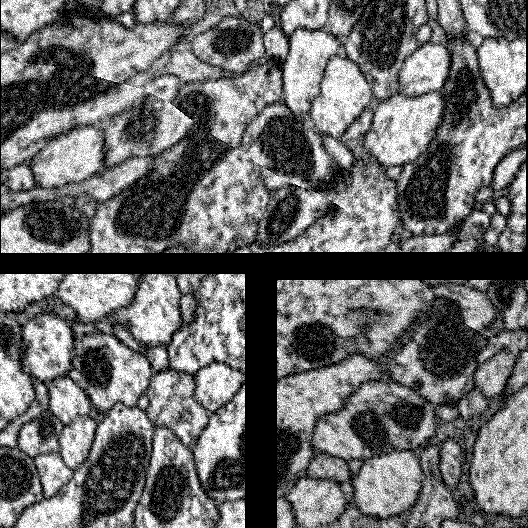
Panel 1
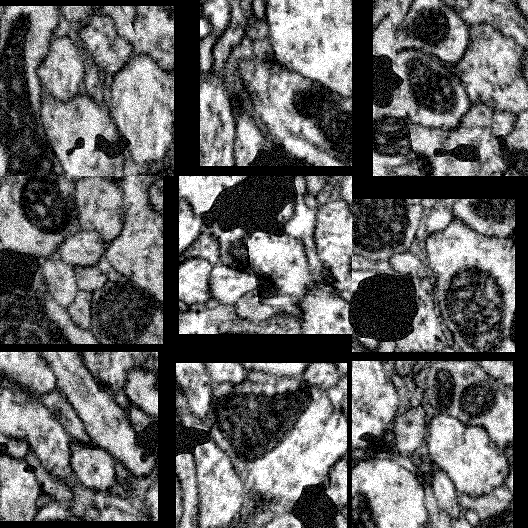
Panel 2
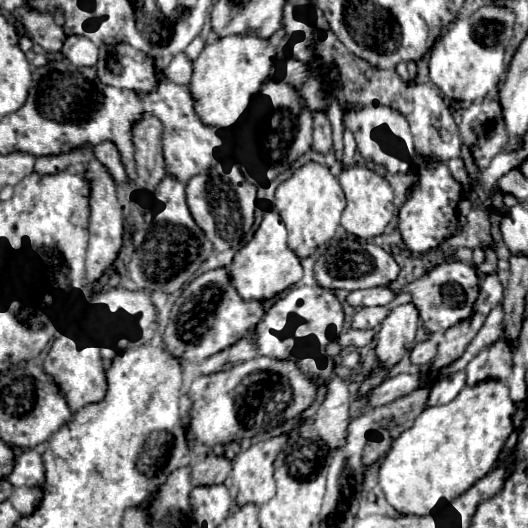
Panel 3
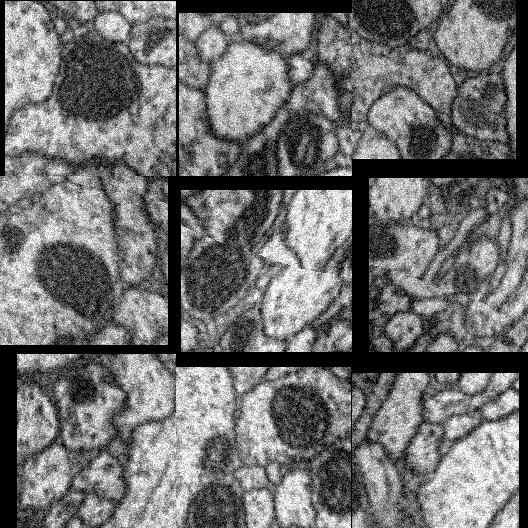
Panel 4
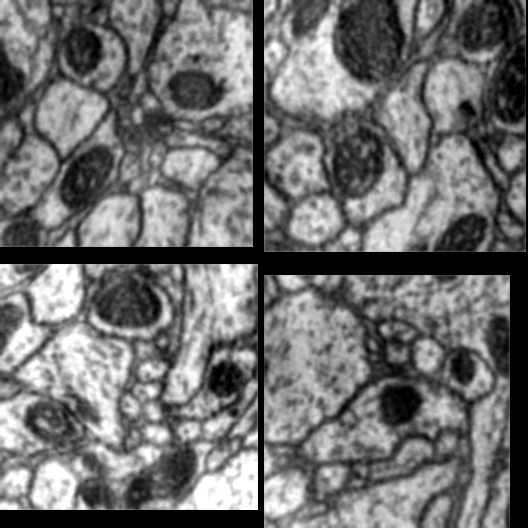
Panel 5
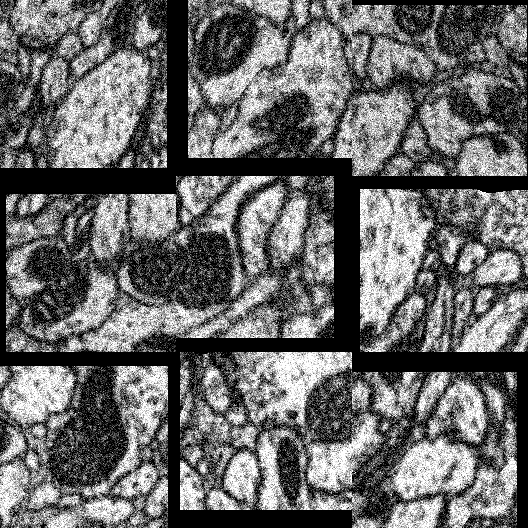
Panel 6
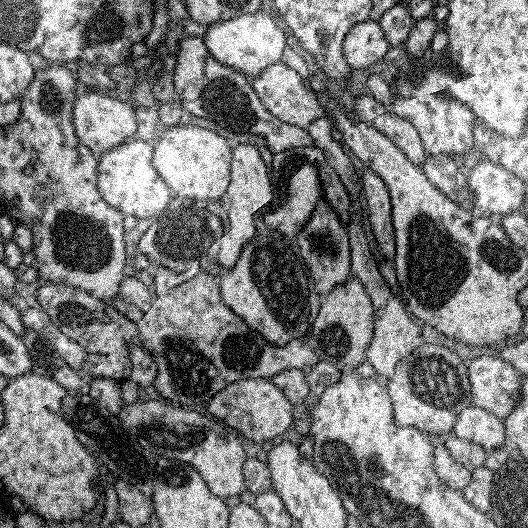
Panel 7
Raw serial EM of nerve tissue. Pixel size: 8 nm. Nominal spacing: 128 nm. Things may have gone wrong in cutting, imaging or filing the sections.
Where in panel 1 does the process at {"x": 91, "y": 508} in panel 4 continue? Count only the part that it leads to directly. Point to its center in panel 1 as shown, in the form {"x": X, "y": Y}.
{"x": 75, "y": 444}

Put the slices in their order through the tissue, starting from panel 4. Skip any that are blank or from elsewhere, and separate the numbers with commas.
4, 3, 5, 7, 6, 2, 1

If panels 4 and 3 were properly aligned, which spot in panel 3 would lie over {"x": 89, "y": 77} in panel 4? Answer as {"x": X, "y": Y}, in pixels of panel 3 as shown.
{"x": 60, "y": 94}

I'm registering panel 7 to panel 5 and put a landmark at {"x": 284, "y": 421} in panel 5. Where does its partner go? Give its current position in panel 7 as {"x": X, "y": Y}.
{"x": 509, "y": 108}

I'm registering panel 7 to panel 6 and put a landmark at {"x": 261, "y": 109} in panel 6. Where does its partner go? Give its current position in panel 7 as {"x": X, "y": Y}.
{"x": 409, "y": 465}

